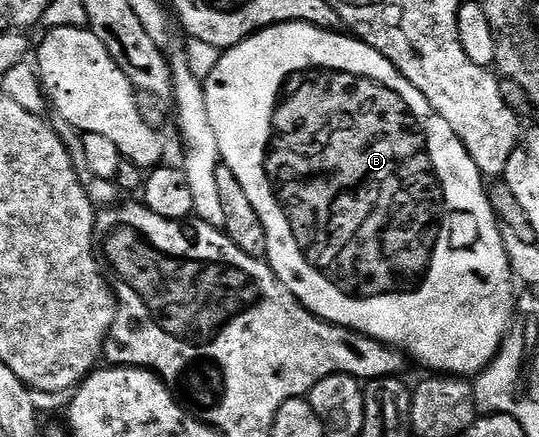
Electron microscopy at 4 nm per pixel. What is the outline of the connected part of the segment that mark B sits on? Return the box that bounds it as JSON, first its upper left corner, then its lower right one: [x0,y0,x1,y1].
[203,23,518,377]

